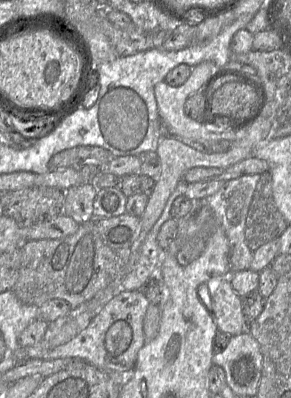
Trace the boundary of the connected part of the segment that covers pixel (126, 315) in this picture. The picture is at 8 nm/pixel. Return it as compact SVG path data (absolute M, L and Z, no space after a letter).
M122 291L108 301L89 325L69 342L47 353L47 359L84 361L109 375L129 375L137 361L139 350L146 343L143 322L149 301L141 291Z

